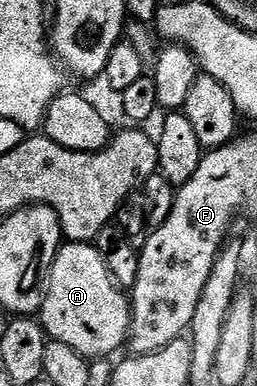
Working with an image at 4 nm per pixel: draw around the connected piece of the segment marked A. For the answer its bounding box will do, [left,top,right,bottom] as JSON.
[39,244,133,359]

